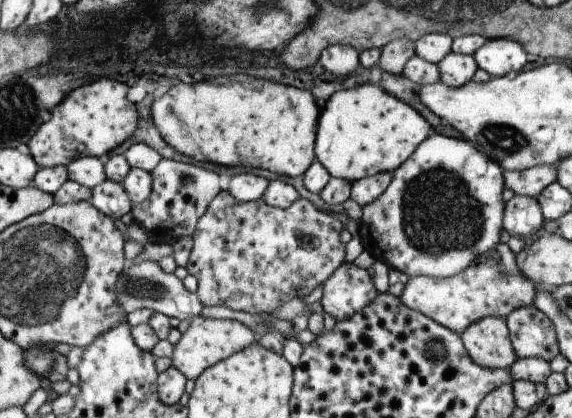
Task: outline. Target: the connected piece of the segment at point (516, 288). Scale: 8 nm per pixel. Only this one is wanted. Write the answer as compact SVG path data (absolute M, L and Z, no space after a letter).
M498 242L494 248L479 255L470 266L455 276L408 277L399 300L406 307L419 311L458 335L468 325L484 317L505 318L516 308L532 306L536 295L535 287L518 271L514 256L506 244Z

